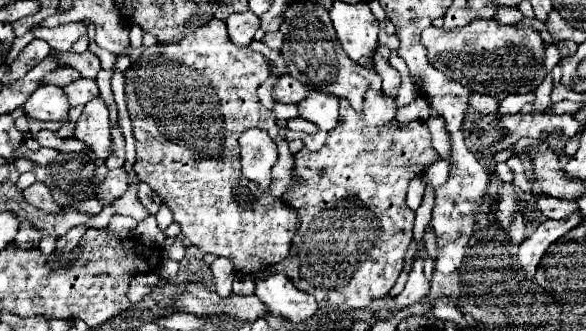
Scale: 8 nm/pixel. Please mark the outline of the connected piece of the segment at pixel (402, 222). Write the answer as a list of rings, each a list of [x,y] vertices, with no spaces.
[[[368,90],[362,114],[342,98],[338,124],[328,132],[324,146],[318,152],[308,152],[304,148],[296,154],[294,176],[298,184],[288,188],[282,200],[298,212],[298,228],[292,238],[290,256],[284,260],[284,268],[288,270],[282,270],[280,262],[272,266],[268,274],[286,274],[298,290],[314,294],[320,306],[364,310],[370,302],[384,298],[402,272],[414,226],[414,212],[406,206],[408,182],[414,176],[422,176],[426,168],[438,160],[438,152],[432,148],[426,122],[414,120],[404,128],[394,128],[394,114],[396,100],[376,90]]]

